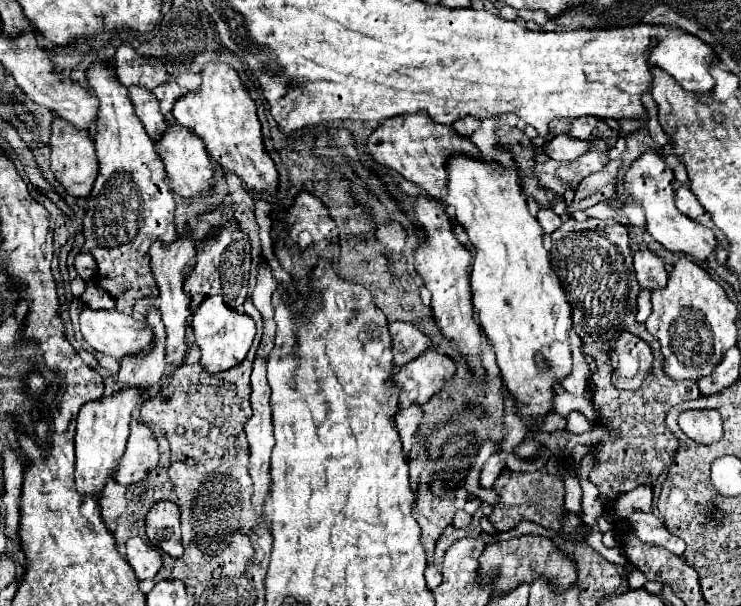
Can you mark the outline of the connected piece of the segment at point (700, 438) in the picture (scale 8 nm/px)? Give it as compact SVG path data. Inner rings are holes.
M686 410L678 416L678 426L698 444L712 444L722 438L722 418L716 410Z

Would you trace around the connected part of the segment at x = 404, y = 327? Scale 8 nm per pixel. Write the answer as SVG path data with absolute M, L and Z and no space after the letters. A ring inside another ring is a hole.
M388 322L388 332L392 336L394 366L404 366L412 358L420 356L426 348L430 348L428 336L424 336L410 322Z

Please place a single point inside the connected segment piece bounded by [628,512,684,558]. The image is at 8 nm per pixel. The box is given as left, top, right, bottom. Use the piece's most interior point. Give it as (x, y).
(648, 528)

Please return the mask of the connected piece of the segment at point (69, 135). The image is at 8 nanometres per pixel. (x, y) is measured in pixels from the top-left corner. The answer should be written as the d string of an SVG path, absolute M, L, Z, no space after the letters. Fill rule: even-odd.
M58 118L58 120L52 122L50 148L52 148L52 156L50 156L52 166L50 168L56 176L56 180L64 186L64 190L70 196L76 196L76 198L88 196L90 190L92 190L92 184L98 176L98 160L96 160L94 143L89 136L89 132L84 132L84 130L80 132L74 126L70 126L70 122Z

